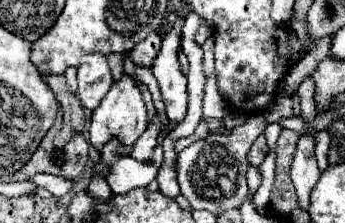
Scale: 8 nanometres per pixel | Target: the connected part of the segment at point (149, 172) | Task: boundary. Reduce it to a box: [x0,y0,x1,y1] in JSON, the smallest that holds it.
[99,137,157,193]

